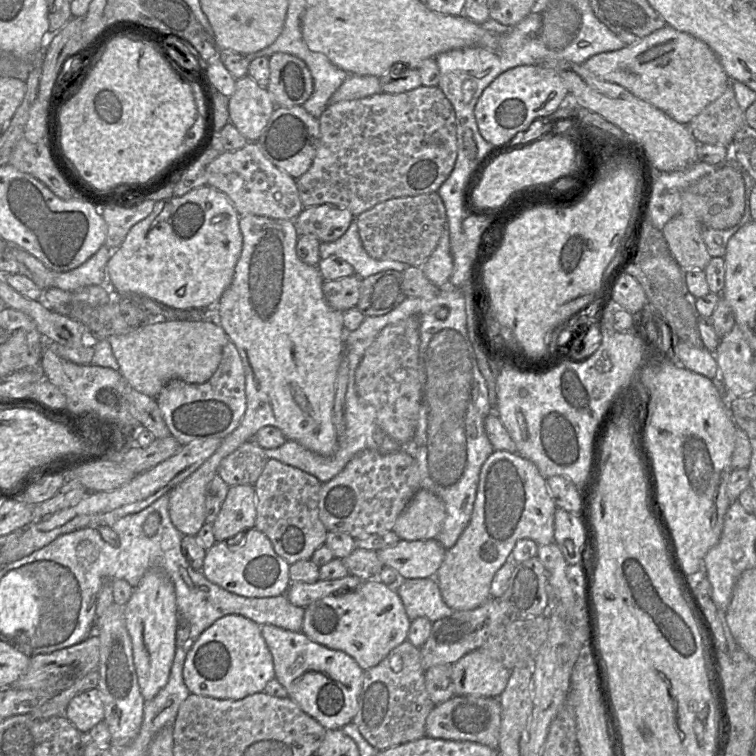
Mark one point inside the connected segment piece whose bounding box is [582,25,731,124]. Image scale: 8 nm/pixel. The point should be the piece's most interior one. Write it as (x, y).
(681, 75)

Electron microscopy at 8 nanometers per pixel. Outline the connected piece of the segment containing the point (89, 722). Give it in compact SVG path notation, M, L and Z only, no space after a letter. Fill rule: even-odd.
M90 689L73 697L66 718L83 734L87 734L104 719L104 702L98 689Z

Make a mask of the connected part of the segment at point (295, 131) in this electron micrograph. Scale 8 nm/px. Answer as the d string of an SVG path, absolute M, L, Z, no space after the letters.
M294 106L292 108L276 107L256 143L267 159L297 180L311 167L319 140L319 119L310 115L302 106Z

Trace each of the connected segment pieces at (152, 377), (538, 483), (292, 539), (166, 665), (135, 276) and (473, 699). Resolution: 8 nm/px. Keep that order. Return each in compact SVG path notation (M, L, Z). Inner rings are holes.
M171 321L140 326L124 335L112 335L107 338L115 359L119 364L119 373L134 390L156 398L162 388L173 380L188 384L203 384L217 370L224 346L230 341L221 326L211 321Z
M494 450L481 466L471 519L453 547L446 550L435 574L444 602L456 610L474 609L490 598L490 586L517 540L529 538L538 545L554 540L557 506L546 478L536 465L518 453Z
M268 459L253 486L256 494L255 528L269 538L274 551L289 565L310 559L315 550L325 543L328 533L319 518L322 483L307 472Z
M159 569L147 571L124 606L124 617L132 643L138 684L144 700L148 701L166 685L176 651L179 614L171 580Z
M204 185L181 197L155 202L151 214L134 225L106 265L109 289L118 297L140 295L173 309L215 307L230 286L242 251L240 215L223 192Z
M459 696L433 707L426 718L426 736L448 740L467 740L498 750L501 723L501 705L498 697Z

